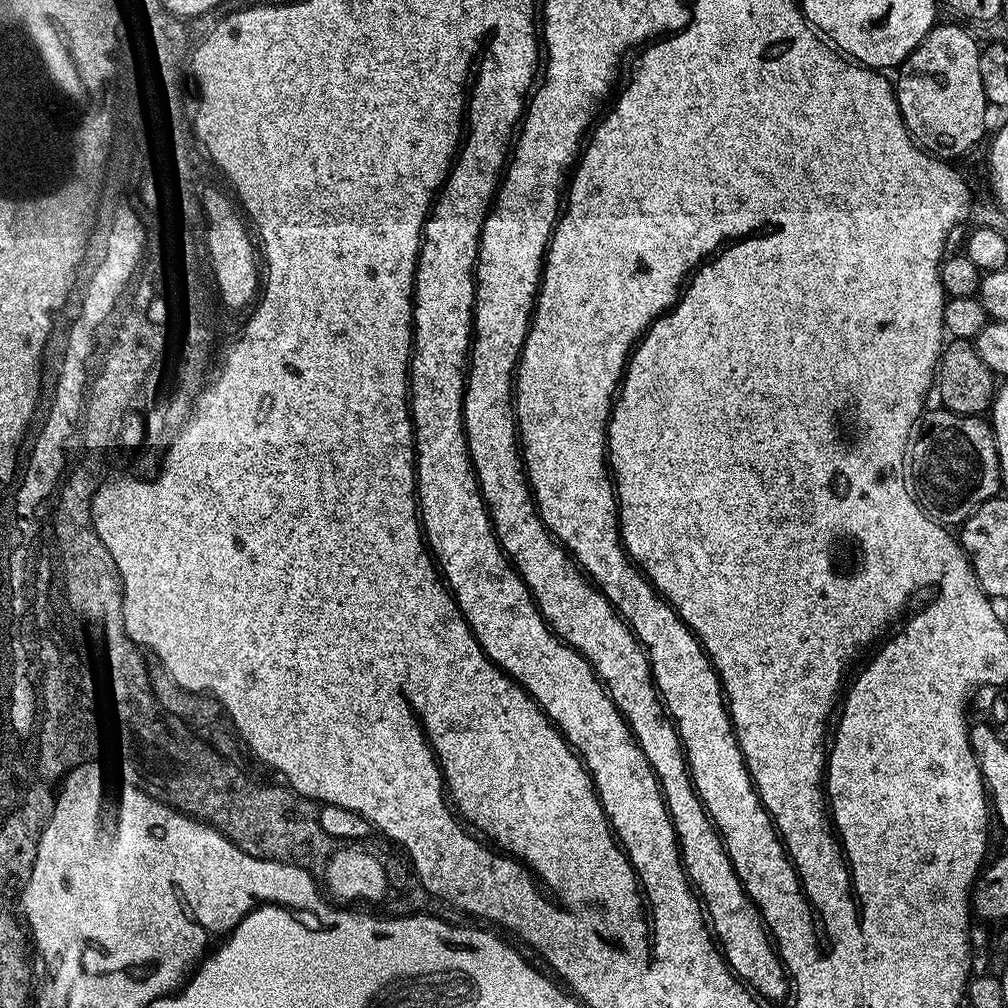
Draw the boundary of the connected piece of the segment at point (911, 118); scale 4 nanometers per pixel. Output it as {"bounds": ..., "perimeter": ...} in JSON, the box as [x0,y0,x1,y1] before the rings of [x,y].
{"bounds":[895,23,990,158],"perimeter":[[[937,23],[923,42],[917,46],[908,59],[899,65],[900,77],[895,77],[896,101],[904,119],[904,125],[913,137],[927,151],[944,158],[956,158],[968,152],[984,136],[984,115],[990,111],[988,97],[984,95],[982,74],[980,73],[981,45],[972,36],[967,27],[959,28],[956,24]]]}

